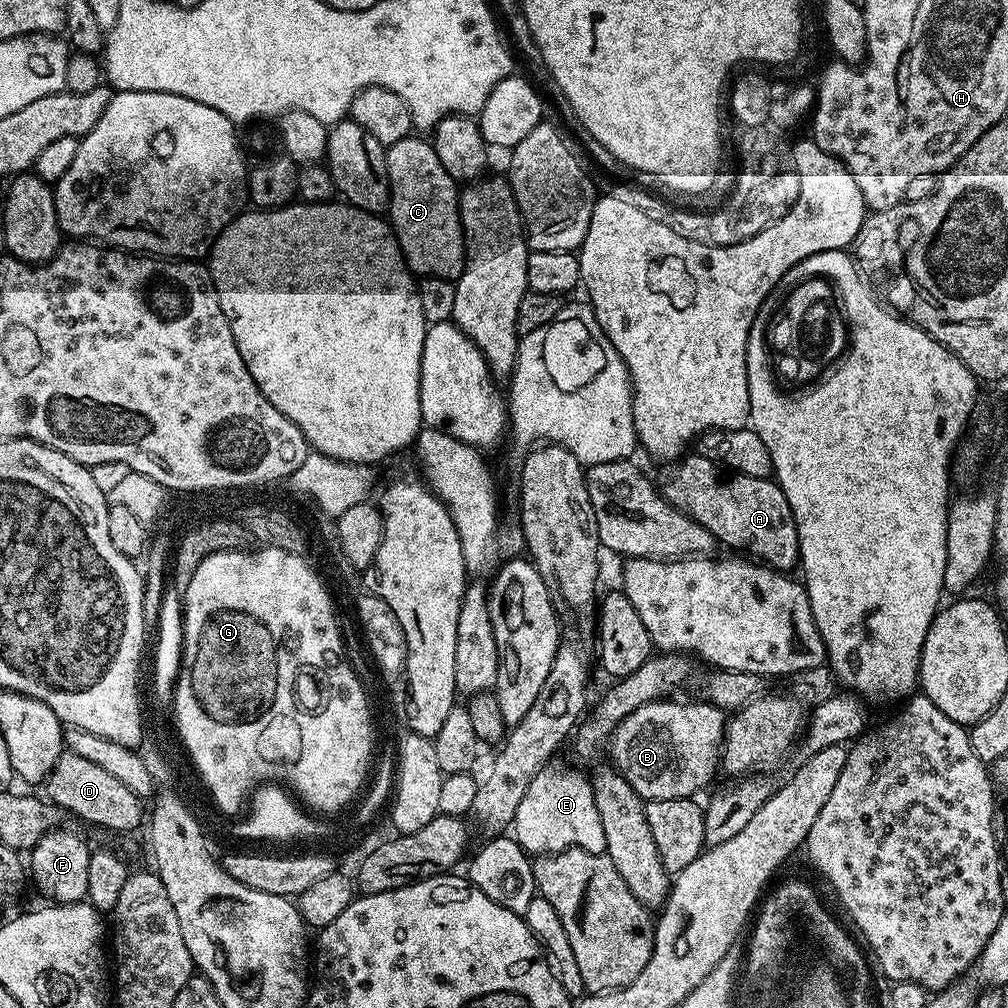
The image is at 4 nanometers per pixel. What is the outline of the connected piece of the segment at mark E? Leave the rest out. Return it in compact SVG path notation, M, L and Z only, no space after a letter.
M549 762L540 768L526 794L522 794L522 802L518 802L518 810L510 825L514 839L529 854L565 852L568 848L604 852L606 834L602 831L602 818L598 818L591 779L556 763Z

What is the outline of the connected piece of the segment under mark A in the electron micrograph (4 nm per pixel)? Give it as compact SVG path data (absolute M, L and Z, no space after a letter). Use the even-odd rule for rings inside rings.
M697 454L685 455L669 468L672 469L669 470L668 477L664 480L664 488L662 484L664 499L674 505L679 512L687 513L696 523L706 526L706 530L710 530L710 534L716 537L721 545L729 544L732 548L741 548L744 551L741 553L785 574L791 573L793 571L791 568L800 564L800 543L794 514L790 510L790 502L786 502L786 494L775 479L763 480L728 474L725 480L720 480L721 469L715 460L707 460L704 456Z

